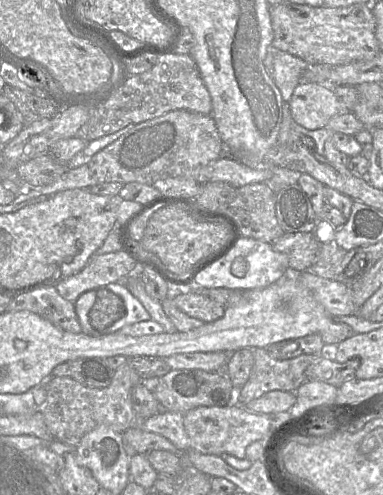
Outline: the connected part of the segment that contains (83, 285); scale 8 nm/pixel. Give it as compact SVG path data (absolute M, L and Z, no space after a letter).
M121 249L103 255L93 254L81 271L58 283L56 289L64 299L75 303L86 291L125 280L135 267L134 260Z

